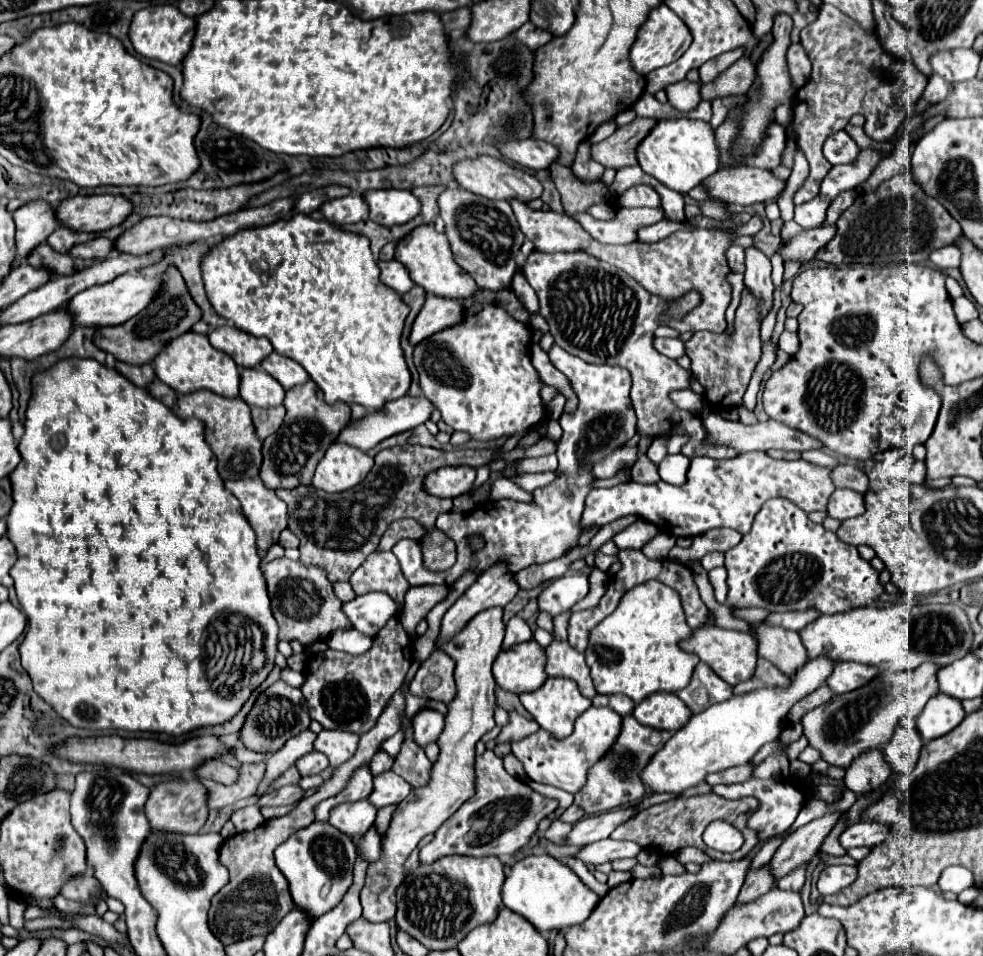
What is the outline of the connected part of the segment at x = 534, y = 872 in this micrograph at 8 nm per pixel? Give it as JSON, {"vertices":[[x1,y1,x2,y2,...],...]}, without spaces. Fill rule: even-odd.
{"vertices":[[549,854,521,858,511,866,511,874,503,884,503,904,529,920,541,934,583,924,599,900,601,898,591,888,587,888,579,876,571,872,571,868]]}

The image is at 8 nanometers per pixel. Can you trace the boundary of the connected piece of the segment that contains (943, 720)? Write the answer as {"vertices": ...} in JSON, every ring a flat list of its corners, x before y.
{"vertices":[[939,694,927,702,921,716,917,718,917,728,921,732,923,742,935,740,939,736,945,736,955,726,959,726,965,718,965,710,959,700]]}

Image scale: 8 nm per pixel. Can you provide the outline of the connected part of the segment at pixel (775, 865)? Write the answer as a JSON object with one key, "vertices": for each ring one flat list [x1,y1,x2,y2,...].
{"vertices":[[829,814,819,820,813,820,801,828,797,828,791,836,783,840,783,844,777,848,777,852,771,858,771,872,775,872,775,882,793,872,795,868,803,866,807,860,811,860,817,852,825,836,831,832,833,824,837,822,841,814]]}

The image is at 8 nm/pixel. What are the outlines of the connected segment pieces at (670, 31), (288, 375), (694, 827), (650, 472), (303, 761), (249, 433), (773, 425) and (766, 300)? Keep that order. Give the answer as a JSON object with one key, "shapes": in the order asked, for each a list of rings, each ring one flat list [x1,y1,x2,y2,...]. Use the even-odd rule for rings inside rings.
{"shapes":[[[661,4,657,8,653,8,647,22,639,28,637,38,629,48,629,62,637,74,645,76,651,70,667,66,671,62,675,62,677,58,681,58,683,52,689,48,689,44,691,44,691,32,685,26,685,22,673,10,669,10,665,4]],[[277,352,269,354,263,360,261,368,265,372,269,372,285,390,289,390,293,386,299,386,299,384,305,384,309,380,309,374,295,360,287,358,283,354,277,354]],[[709,792,703,796,695,796,695,798,675,798,675,800,669,800,669,802,663,802,663,804,657,804,657,806,651,806,647,810,637,812,631,820,619,824,619,828,615,828,611,838,613,840,631,840,631,842,639,844,641,848,655,850,655,852,665,854,665,856,671,856,673,852,677,852,683,846,697,846,697,848,705,850,711,858,717,858,717,860,741,860,747,856,749,850,753,850,759,844,757,832,747,826,747,820,755,812,755,808,759,808,759,800,755,800,753,796,741,798,741,800,725,800,725,798,717,798,713,792],[713,820,727,820,729,824,739,828,745,836,743,848,739,848,733,854,711,852,703,844,701,836,703,836,707,824,711,824]],[[641,434,639,446,637,446,637,462,633,464,633,470,631,470,631,480,639,482,639,484,653,484,653,482,661,480,659,472,657,472,657,464,653,464,647,456,649,444,651,444,651,436]],[[309,752,305,756,301,756,297,762,295,762,297,770,301,776,311,776,311,774,319,774,323,772,327,766,329,766,329,760,327,756,323,756,321,752]],[[197,390,193,394,179,394,175,412,179,418,197,418,205,422,207,442,211,444,213,454,219,460,219,474,223,480,239,480,239,478,255,478,259,476,259,468,263,462,263,442,255,436,255,426,251,420,251,408,241,400,227,400,211,390]],[[709,408,701,414,703,418,703,426,705,426,705,444,709,446,727,446,727,448,733,448,737,452,753,452,753,450,769,450,769,448,781,448,781,450,797,450,797,452,803,452,803,450,811,450,811,448,821,448,823,444,807,434,803,434,801,430,795,430,795,428,789,428,777,420,767,420,767,422,761,422,761,424,755,424,755,426,745,426,741,422,731,422,731,420,725,420,719,416,719,412,709,412]],[[755,246,745,248,745,286,761,300,761,316,773,308,773,282,771,282,771,262]]]}

